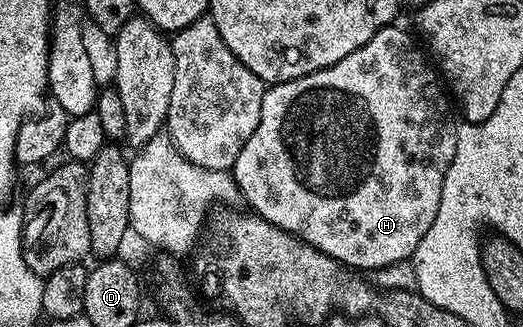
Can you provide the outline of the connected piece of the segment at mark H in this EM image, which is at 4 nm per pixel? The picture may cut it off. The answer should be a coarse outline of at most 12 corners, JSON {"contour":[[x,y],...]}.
{"contour":[[390,24],[270,85],[231,171],[354,271],[408,263],[458,123]]}

